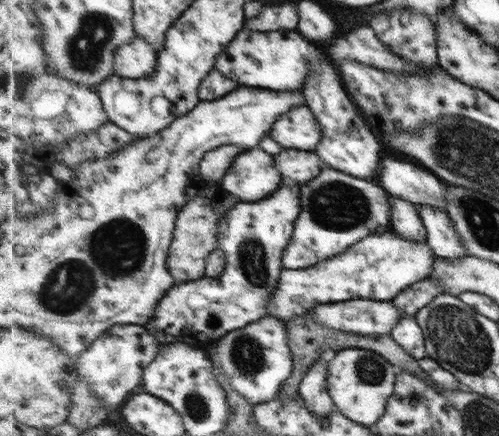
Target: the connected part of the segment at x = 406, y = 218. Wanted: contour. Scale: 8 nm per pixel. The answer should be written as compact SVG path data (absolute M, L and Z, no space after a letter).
M393 198L391 203L392 215L389 229L403 238L411 239L411 242L427 242L426 226L423 222L422 211L418 205L406 198Z

